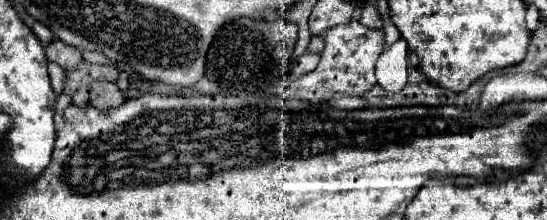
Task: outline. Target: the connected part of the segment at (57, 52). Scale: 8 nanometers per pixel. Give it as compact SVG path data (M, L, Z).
M52 41L46 47L46 57L48 57L48 61L54 61L54 63L58 63L60 67L64 67L68 71L78 69L84 63L80 51L76 47L70 47L70 45L62 43L62 41Z

